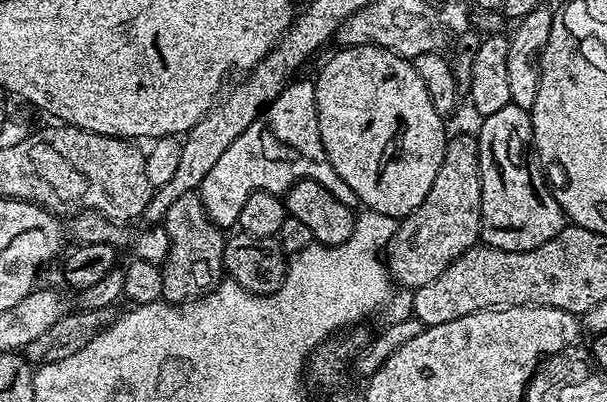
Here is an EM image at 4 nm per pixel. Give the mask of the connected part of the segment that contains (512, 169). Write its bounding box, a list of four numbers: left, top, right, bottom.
[477,105,565,251]

